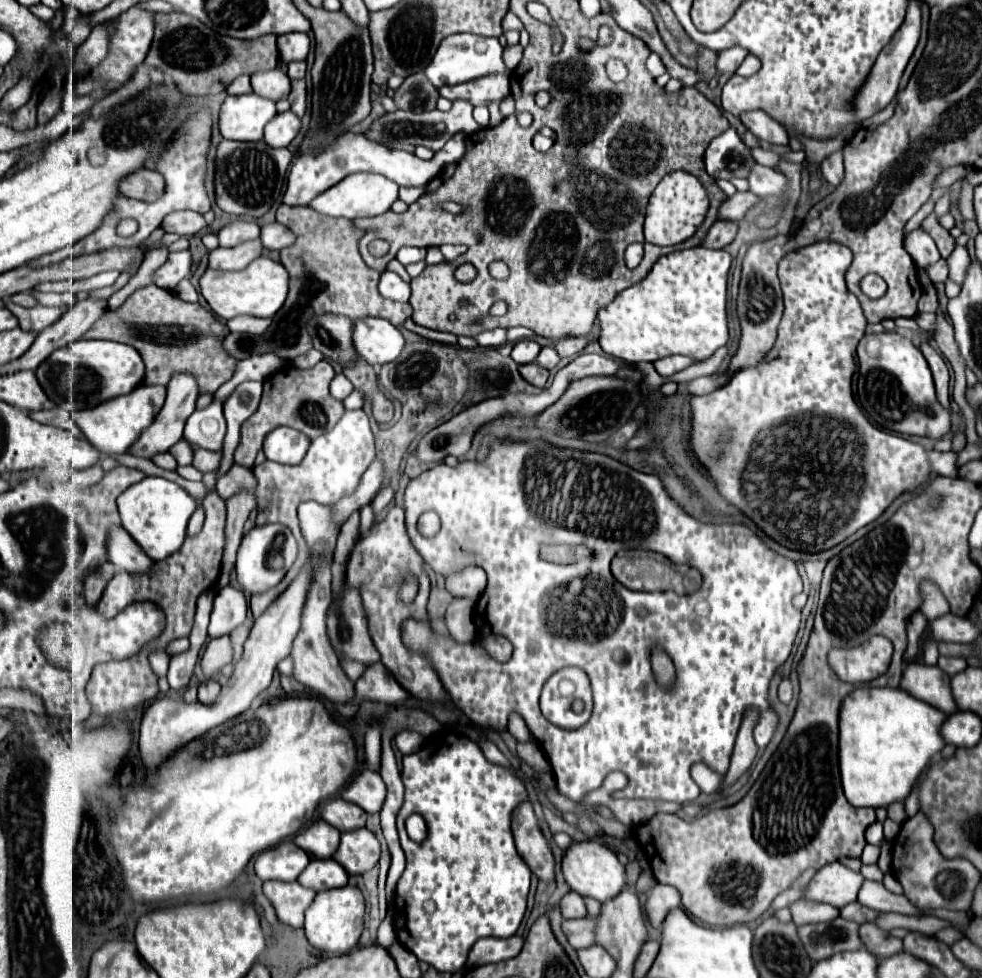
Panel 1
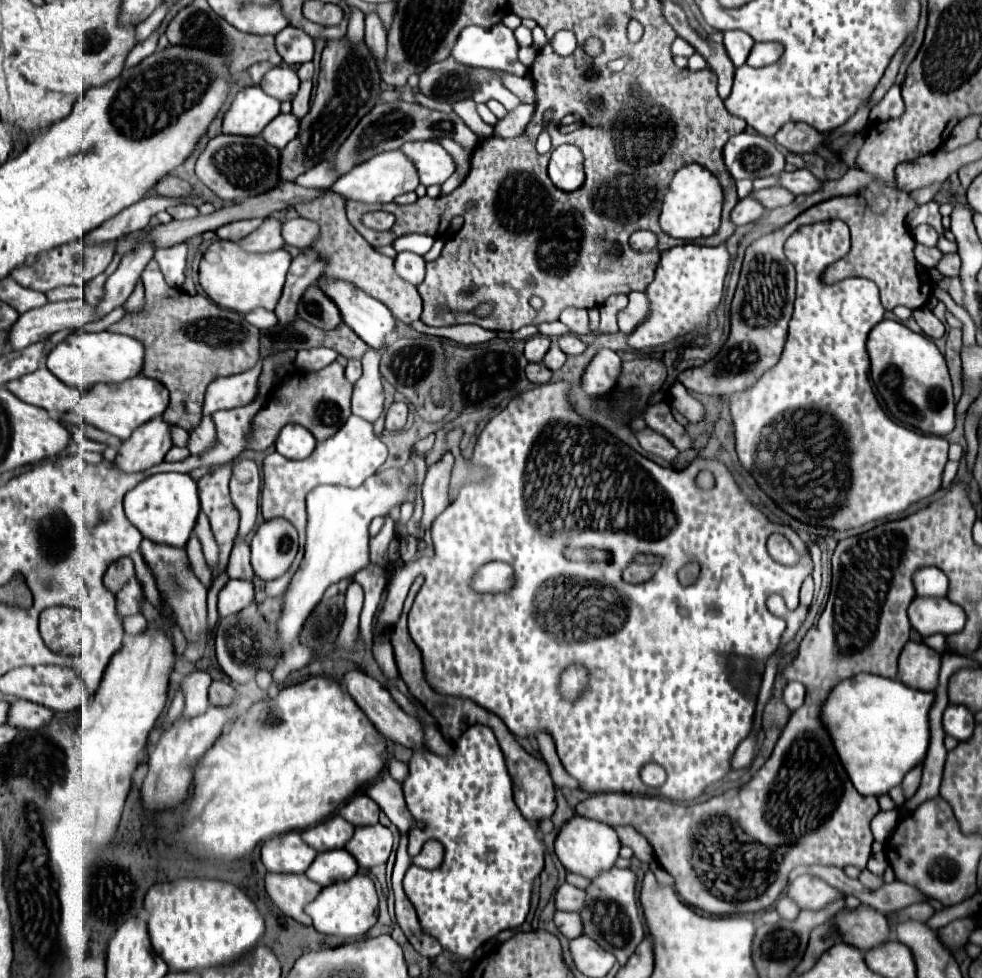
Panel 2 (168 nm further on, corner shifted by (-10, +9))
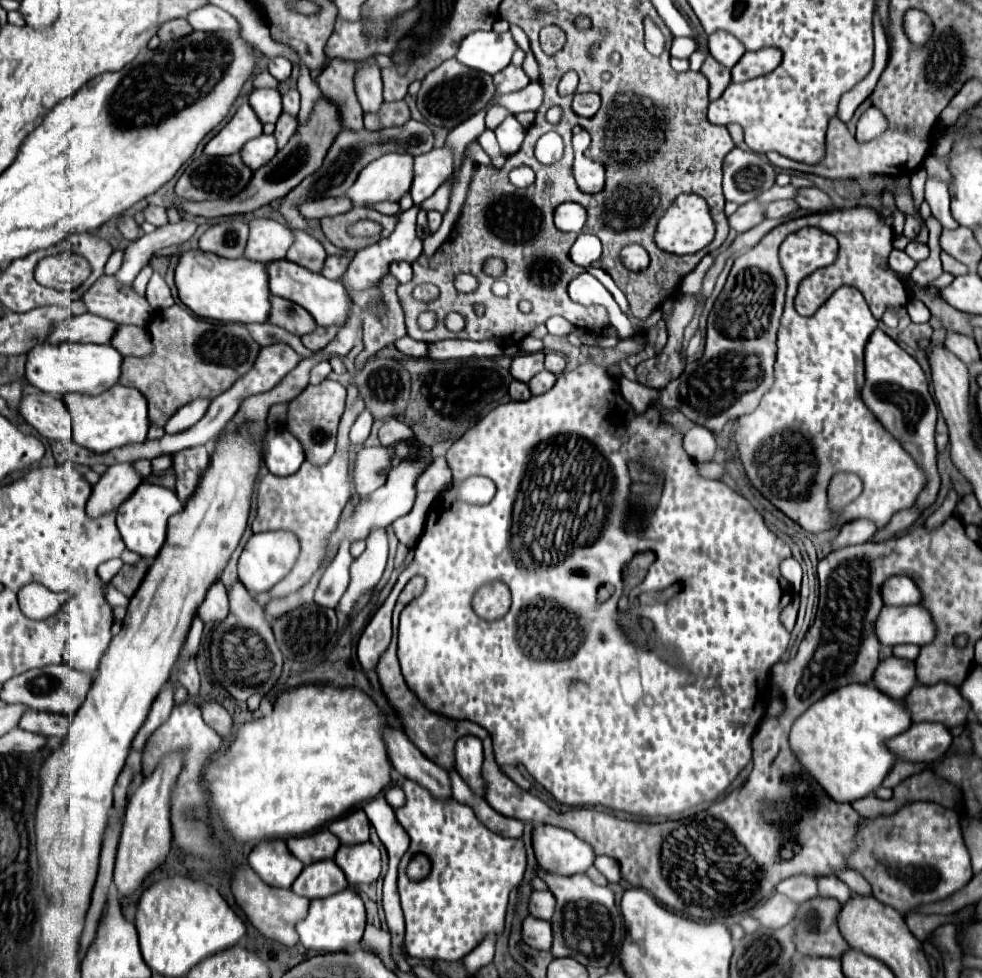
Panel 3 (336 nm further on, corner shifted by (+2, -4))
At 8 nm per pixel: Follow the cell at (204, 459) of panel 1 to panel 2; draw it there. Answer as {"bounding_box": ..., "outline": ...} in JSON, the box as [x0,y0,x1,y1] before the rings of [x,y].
{"bounding_box":[107,260,259,432],"outline":[[[151,260],[141,280],[145,284],[145,308],[141,312],[129,312],[123,320],[111,324],[107,330],[123,332],[141,340],[145,346],[143,374],[165,384],[171,392],[169,410],[163,418],[175,422],[187,432],[195,430],[203,418],[203,400],[209,382],[221,376],[241,374],[255,366],[259,356],[259,330],[251,326],[243,314],[217,306],[203,294],[189,296],[177,288],[171,288],[157,266]]]}

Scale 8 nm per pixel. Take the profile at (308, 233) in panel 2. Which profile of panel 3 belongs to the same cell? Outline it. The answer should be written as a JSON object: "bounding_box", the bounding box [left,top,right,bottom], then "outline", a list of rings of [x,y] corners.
{"bounding_box":[287,231,327,273],"outline":[[[295,231],[295,243],[287,251],[287,259],[301,265],[301,267],[305,267],[305,269],[309,269],[309,271],[321,273],[323,263],[327,259],[327,253],[325,253],[323,245],[317,239],[313,239],[307,233]]]}

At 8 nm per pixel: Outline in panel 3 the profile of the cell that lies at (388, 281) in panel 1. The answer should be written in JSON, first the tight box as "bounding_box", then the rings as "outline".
{"bounding_box":[389,261,413,283],"outline":[[[393,261],[391,267],[389,267],[389,271],[399,279],[399,283],[409,283],[409,279],[413,275],[411,263],[407,263],[407,261]]]}

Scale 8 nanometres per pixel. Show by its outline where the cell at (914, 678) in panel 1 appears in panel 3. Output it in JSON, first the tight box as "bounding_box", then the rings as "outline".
{"bounding_box":[871,657,917,701],"outline":[[[887,657],[877,665],[871,683],[891,699],[903,701],[917,683],[915,663],[899,657]]]}

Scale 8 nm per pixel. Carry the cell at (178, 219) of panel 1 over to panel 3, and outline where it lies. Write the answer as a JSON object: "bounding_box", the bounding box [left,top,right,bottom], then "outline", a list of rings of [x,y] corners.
{"bounding_box":[143,205,167,227],"outline":[[[147,205],[143,211],[145,215],[145,221],[147,223],[153,223],[155,227],[161,227],[167,223],[167,213],[165,213],[165,207],[157,207],[157,205]]]}

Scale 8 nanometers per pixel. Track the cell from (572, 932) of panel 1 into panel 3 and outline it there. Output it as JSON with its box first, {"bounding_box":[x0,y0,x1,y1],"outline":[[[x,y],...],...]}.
{"bounding_box":[521,915,553,951],"outline":[[[527,915],[521,925],[521,937],[529,947],[533,947],[537,951],[549,951],[551,943],[553,943],[551,923]]]}

